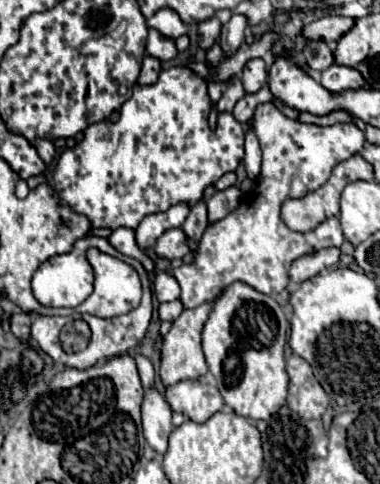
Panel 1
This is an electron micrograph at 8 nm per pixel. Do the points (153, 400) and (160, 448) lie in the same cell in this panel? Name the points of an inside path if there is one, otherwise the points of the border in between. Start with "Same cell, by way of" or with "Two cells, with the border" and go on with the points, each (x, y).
Same cell, by way of (158, 443)

